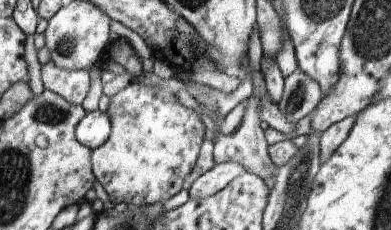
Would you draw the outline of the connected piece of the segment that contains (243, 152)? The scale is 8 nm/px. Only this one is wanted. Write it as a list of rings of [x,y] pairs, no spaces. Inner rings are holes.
[[[253,93],[247,100],[245,115],[240,122],[240,126],[232,134],[223,134],[220,129],[216,128],[216,123],[206,113],[203,113],[200,118],[207,131],[214,133],[216,137],[212,153],[216,164],[225,162],[238,163],[245,171],[251,172],[265,181],[268,188],[272,188],[275,183],[275,175],[278,173],[278,167],[270,158],[268,152],[269,145],[265,140],[264,130],[261,128],[261,119],[258,114],[260,99]]]

